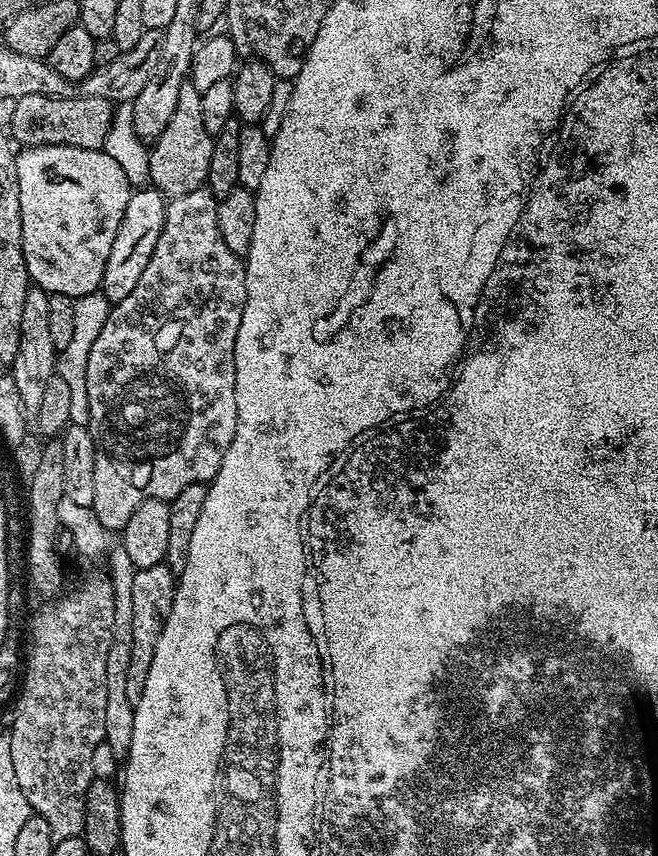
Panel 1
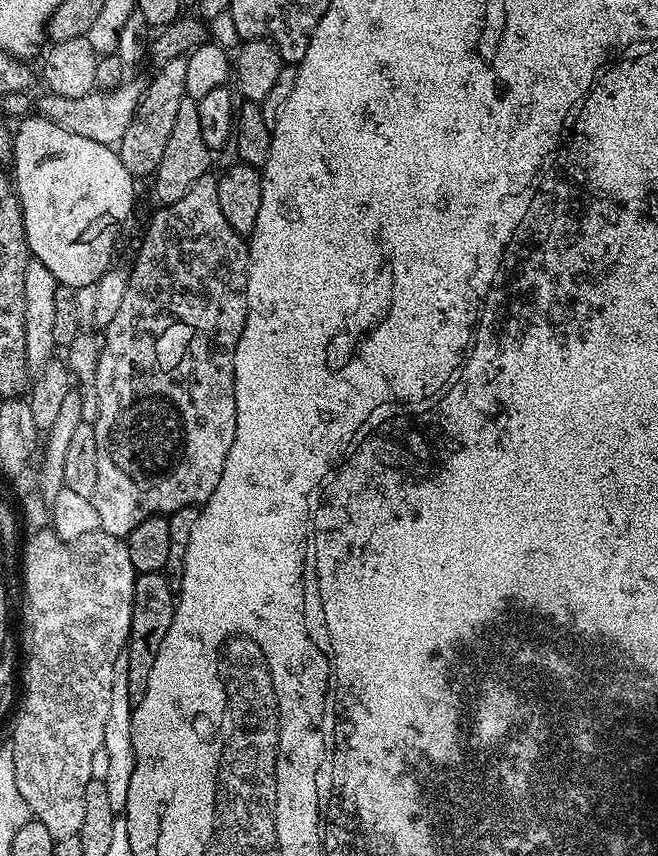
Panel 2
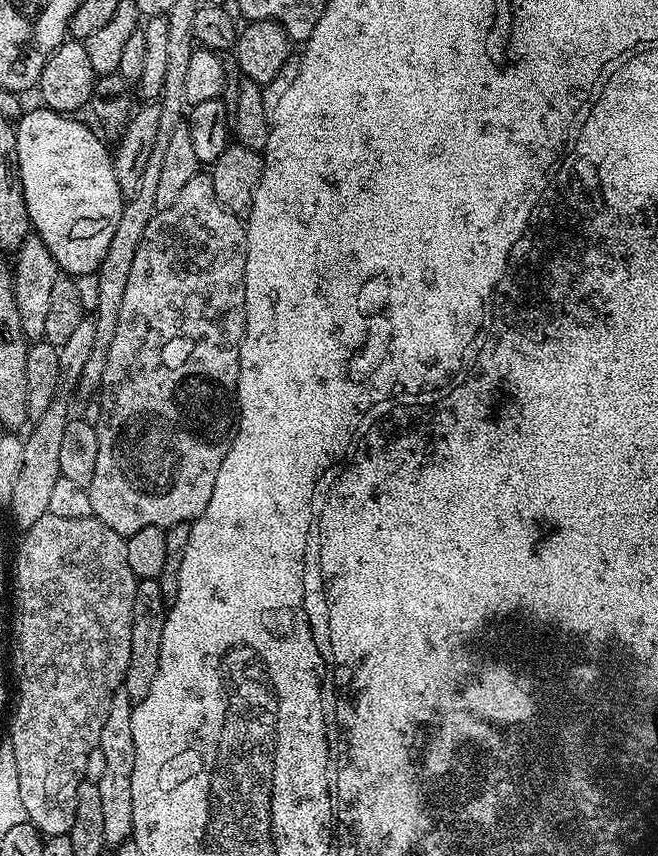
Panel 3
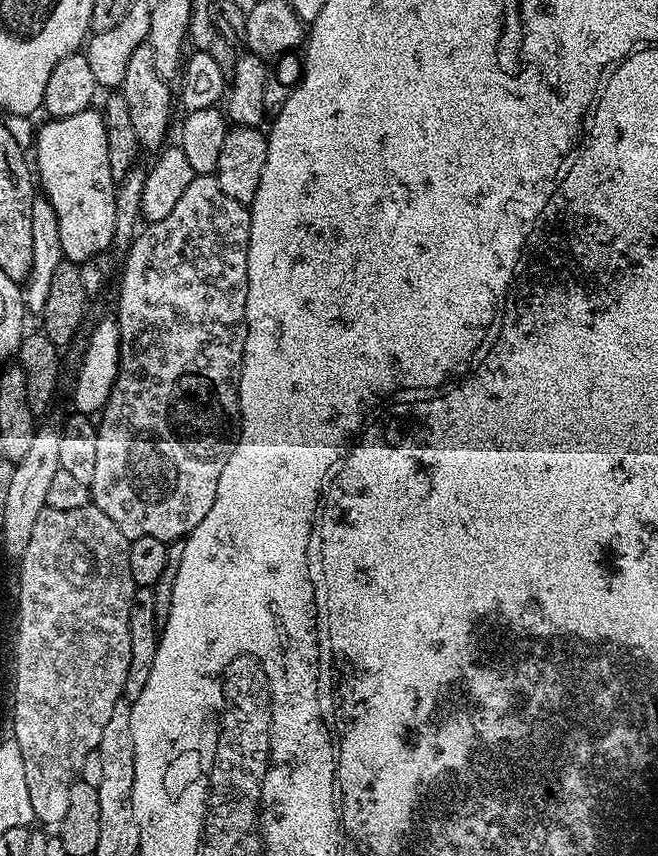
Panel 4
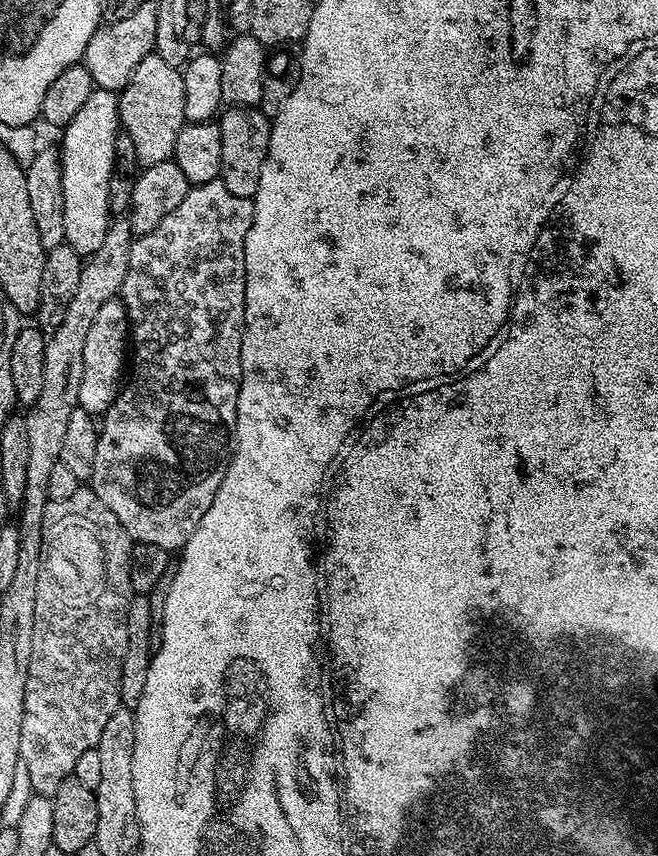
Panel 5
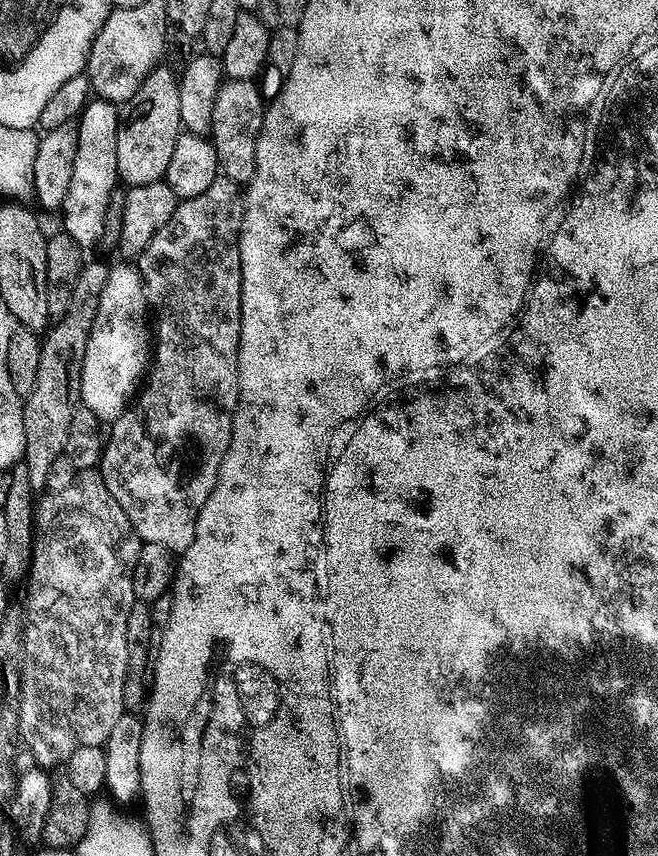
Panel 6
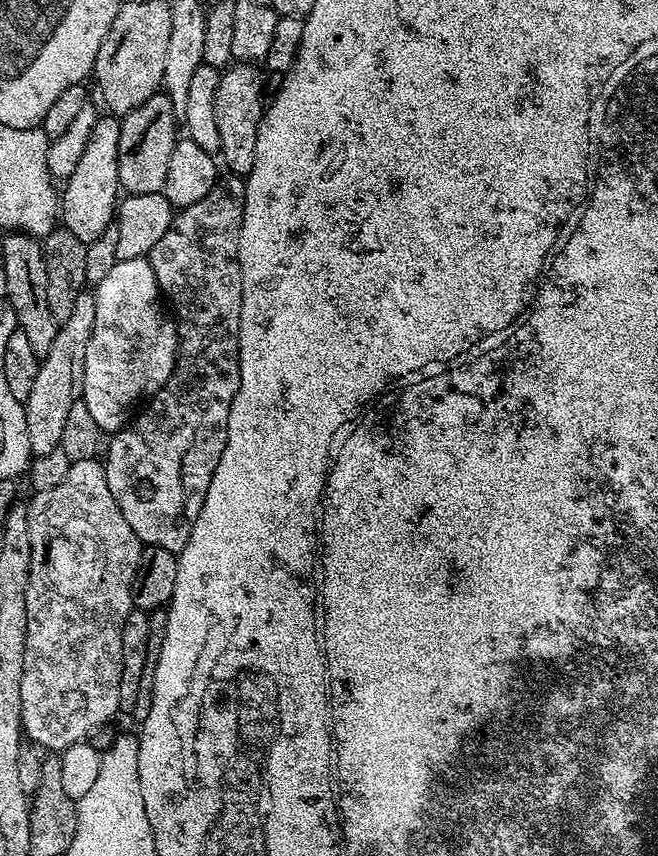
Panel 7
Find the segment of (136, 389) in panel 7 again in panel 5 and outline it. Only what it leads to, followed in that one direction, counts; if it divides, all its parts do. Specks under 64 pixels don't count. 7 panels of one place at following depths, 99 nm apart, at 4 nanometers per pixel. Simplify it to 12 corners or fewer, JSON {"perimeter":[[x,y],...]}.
{"perimeter":[[123,300],[102,302],[86,333],[78,405],[107,412],[126,376]]}

